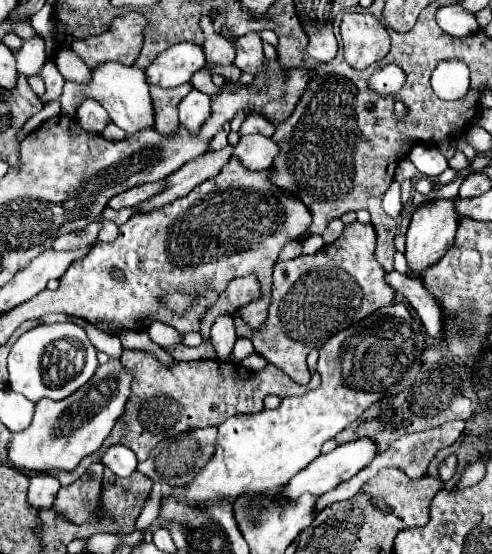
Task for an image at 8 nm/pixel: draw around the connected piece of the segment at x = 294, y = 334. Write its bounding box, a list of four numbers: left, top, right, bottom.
[233,222,395,384]

